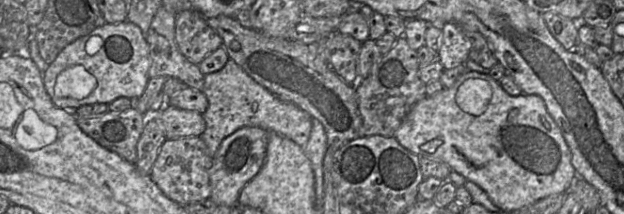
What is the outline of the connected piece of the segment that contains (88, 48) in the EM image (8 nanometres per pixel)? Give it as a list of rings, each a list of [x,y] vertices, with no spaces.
[[[125,20],[105,23],[68,44],[42,75],[53,104],[74,115],[85,104],[109,104],[118,97],[137,99],[149,80],[149,45],[139,26]]]

